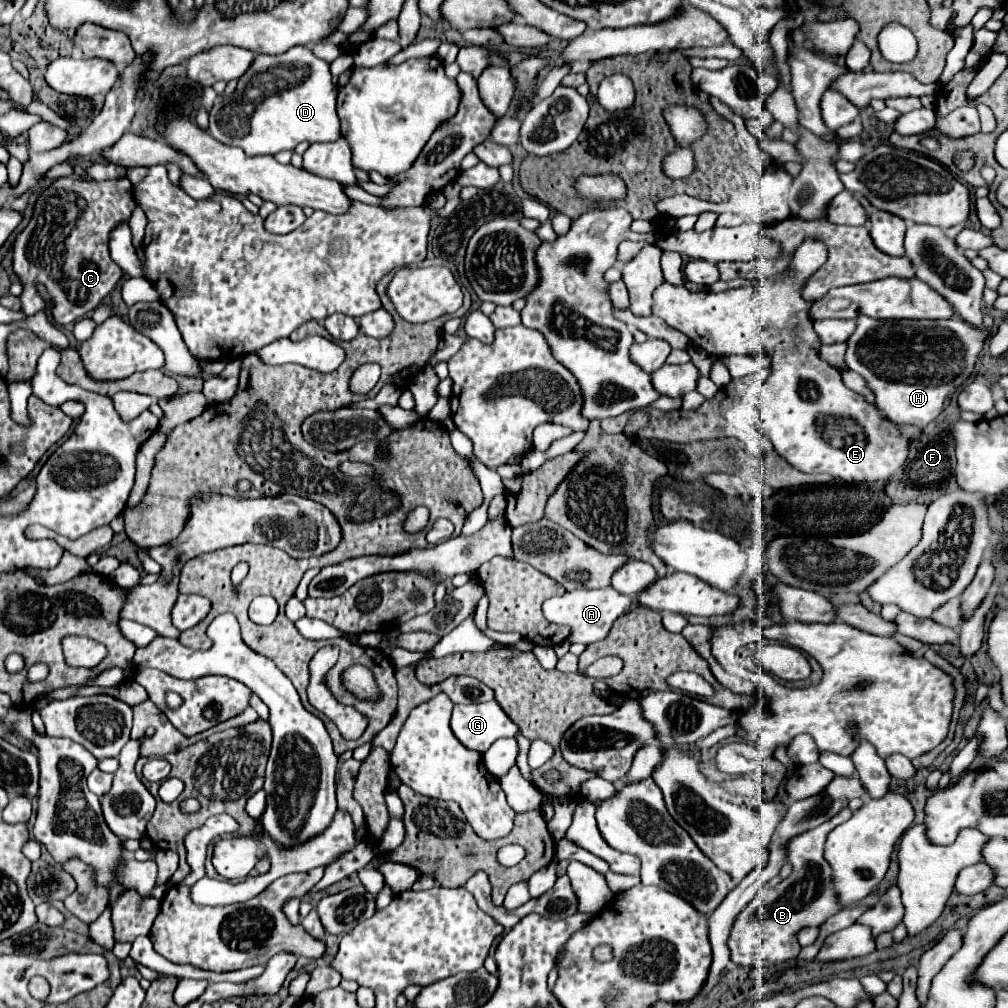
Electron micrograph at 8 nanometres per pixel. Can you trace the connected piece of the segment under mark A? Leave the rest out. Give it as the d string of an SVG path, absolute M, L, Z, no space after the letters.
M605 587L605 589L577 589L577 591L569 591L565 595L547 599L543 603L543 615L551 623L569 625L571 627L571 635L569 635L571 643L595 643L595 641L601 641L601 639L607 637L613 621L617 617L621 617L625 611L629 611L631 603L633 603L631 597L621 595L613 587Z

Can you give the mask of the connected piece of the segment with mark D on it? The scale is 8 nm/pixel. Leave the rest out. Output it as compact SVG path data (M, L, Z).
M297 45L281 55L257 55L249 71L239 79L233 95L225 95L215 101L209 113L209 131L219 143L241 147L247 155L275 155L283 149L293 151L301 141L337 141L341 137L341 131L335 101L337 85L331 81L329 63L315 57L309 47Z

